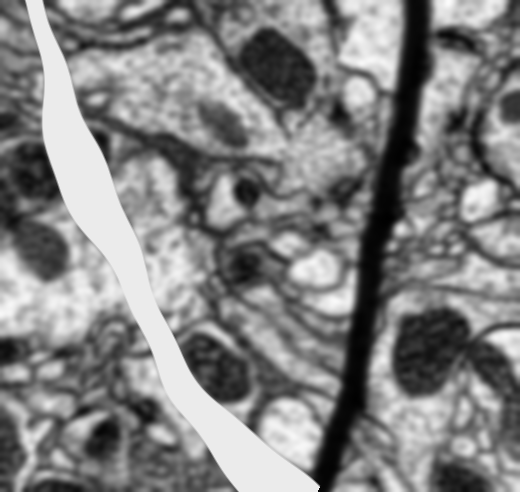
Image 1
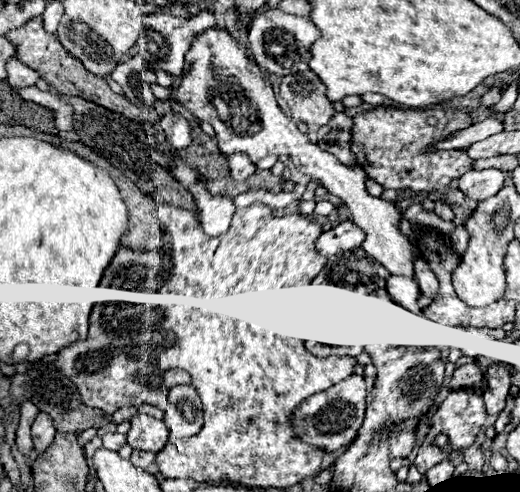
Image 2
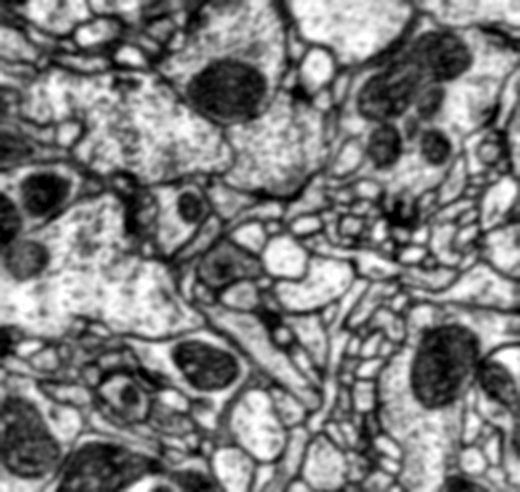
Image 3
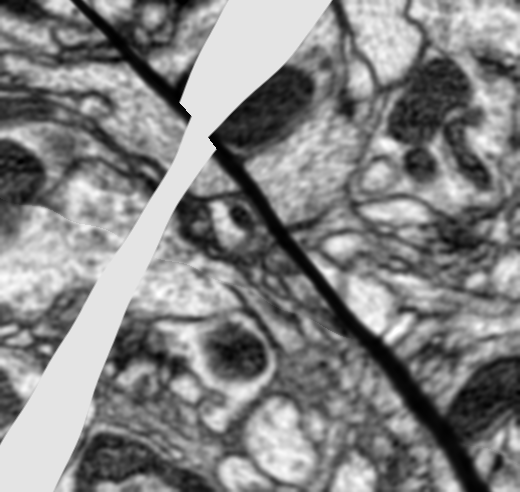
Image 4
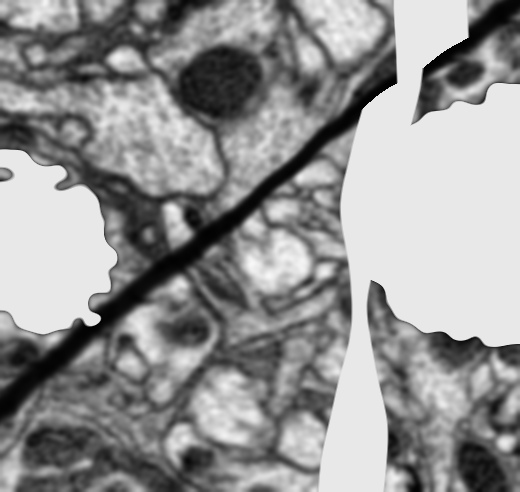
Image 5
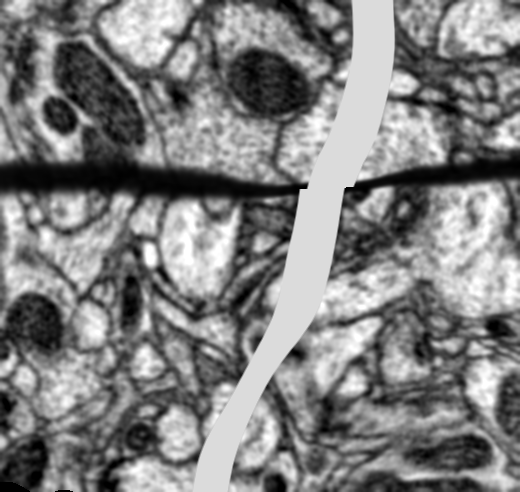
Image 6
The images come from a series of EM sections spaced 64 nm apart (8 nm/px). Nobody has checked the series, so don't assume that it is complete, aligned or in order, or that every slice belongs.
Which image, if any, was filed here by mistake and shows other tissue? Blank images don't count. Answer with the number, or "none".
2

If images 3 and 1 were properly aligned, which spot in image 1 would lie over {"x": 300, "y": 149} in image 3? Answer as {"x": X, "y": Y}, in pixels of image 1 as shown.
{"x": 348, "y": 161}

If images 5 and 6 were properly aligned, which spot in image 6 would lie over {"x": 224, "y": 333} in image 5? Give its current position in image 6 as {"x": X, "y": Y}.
{"x": 236, "y": 344}

